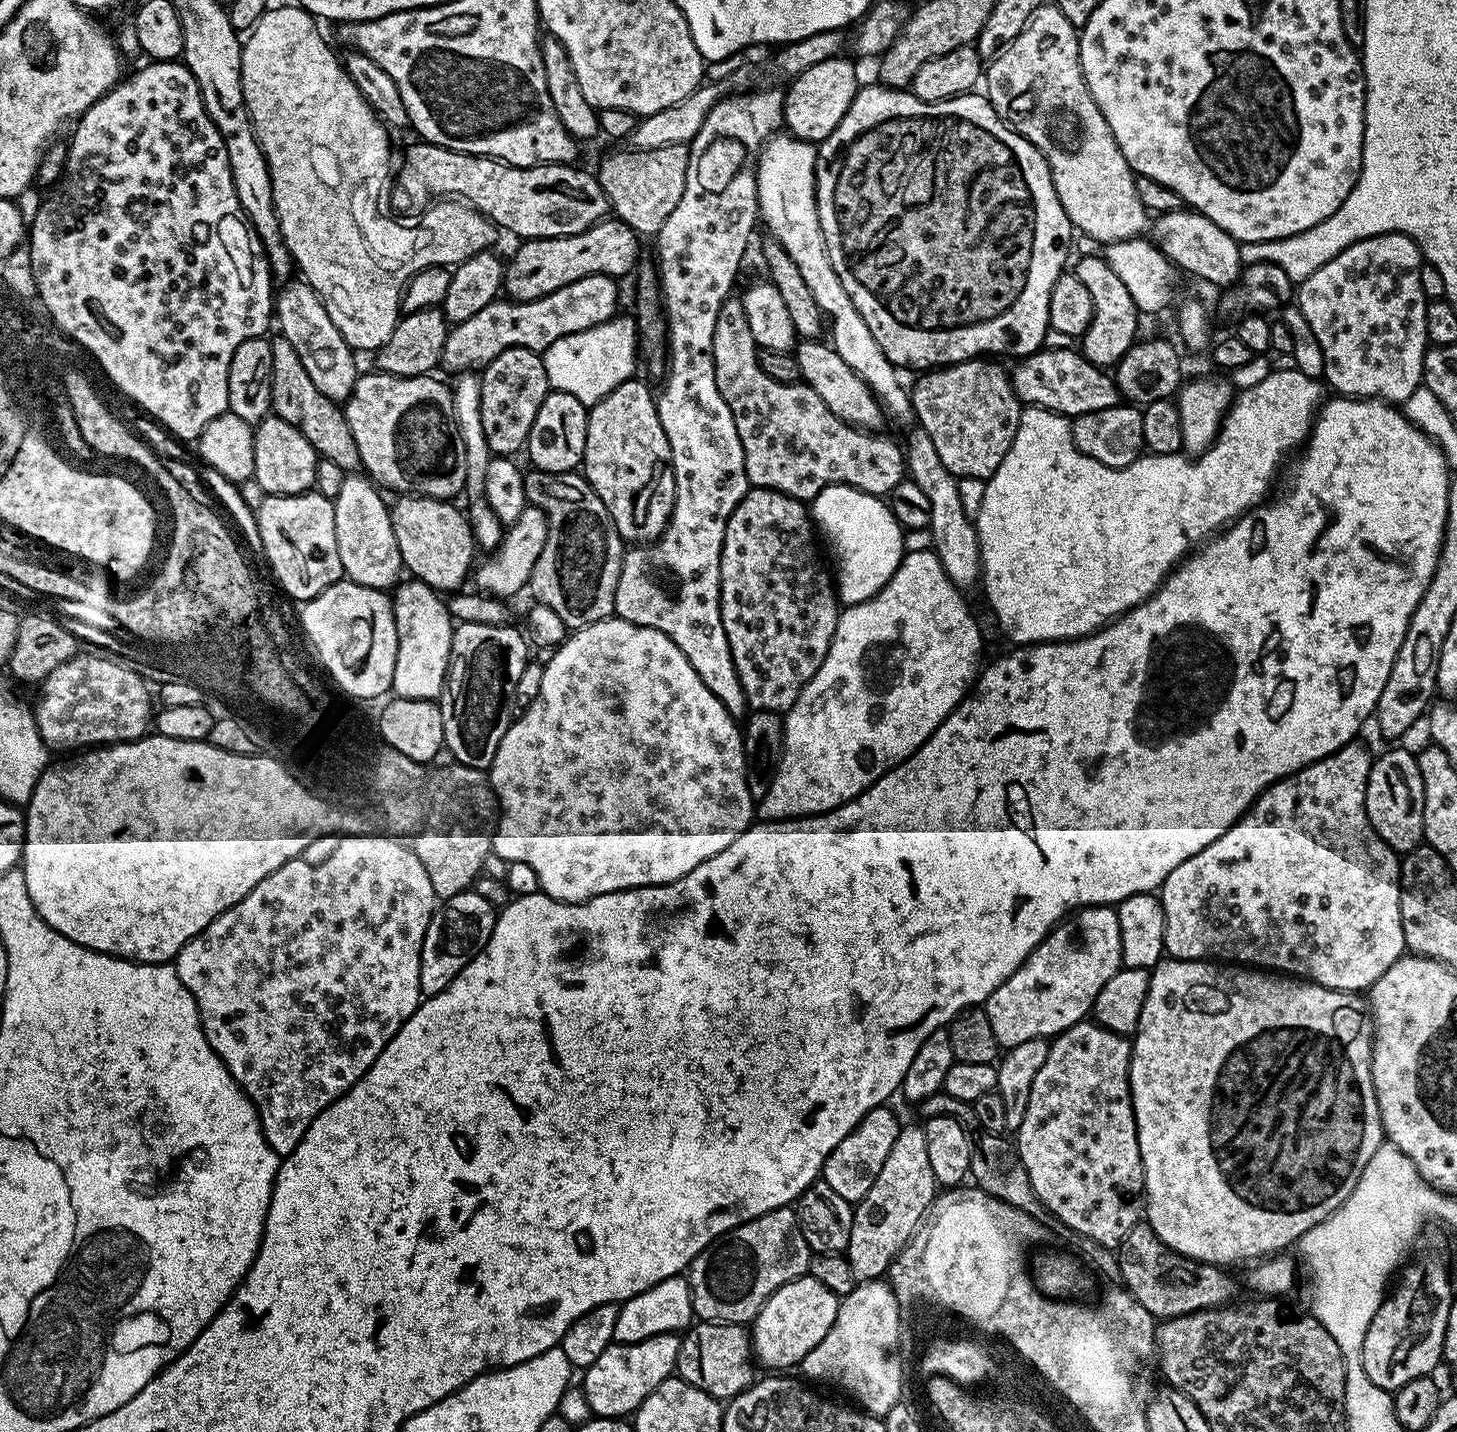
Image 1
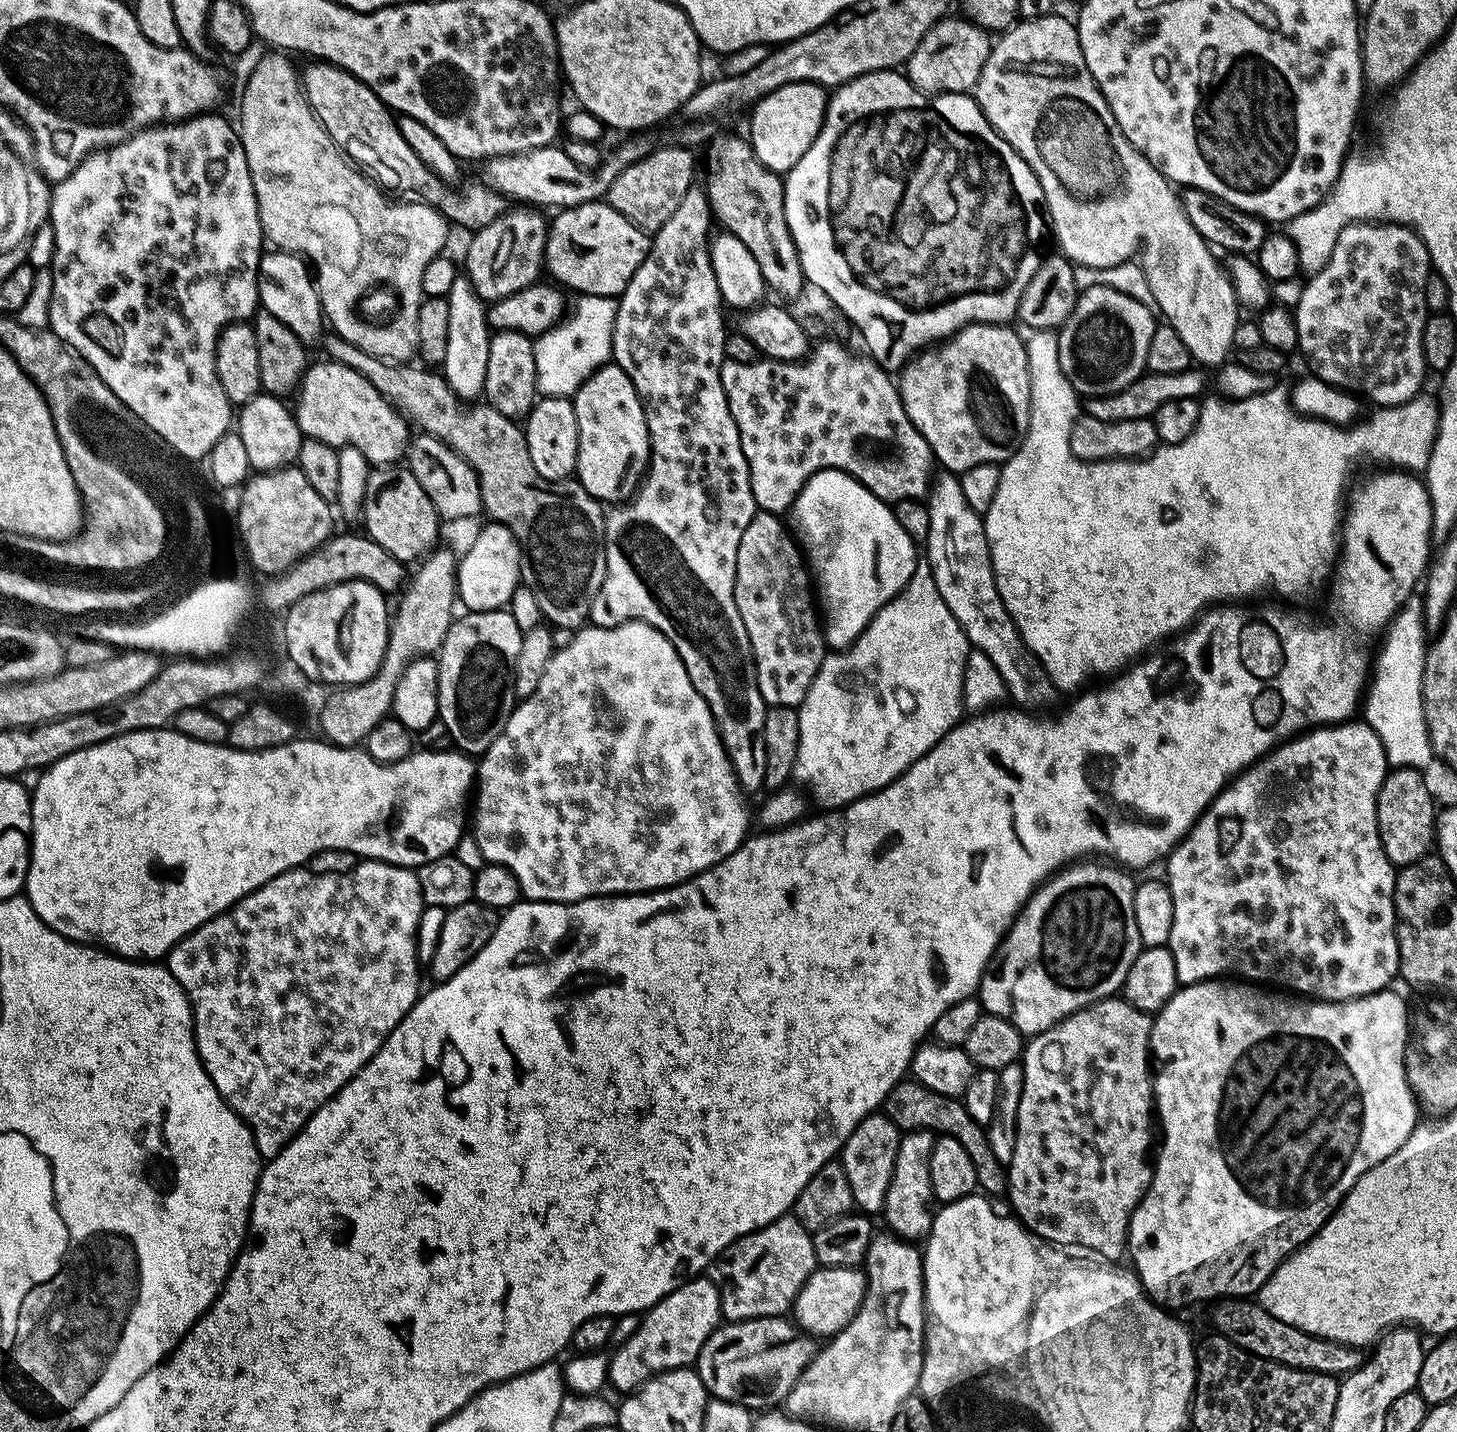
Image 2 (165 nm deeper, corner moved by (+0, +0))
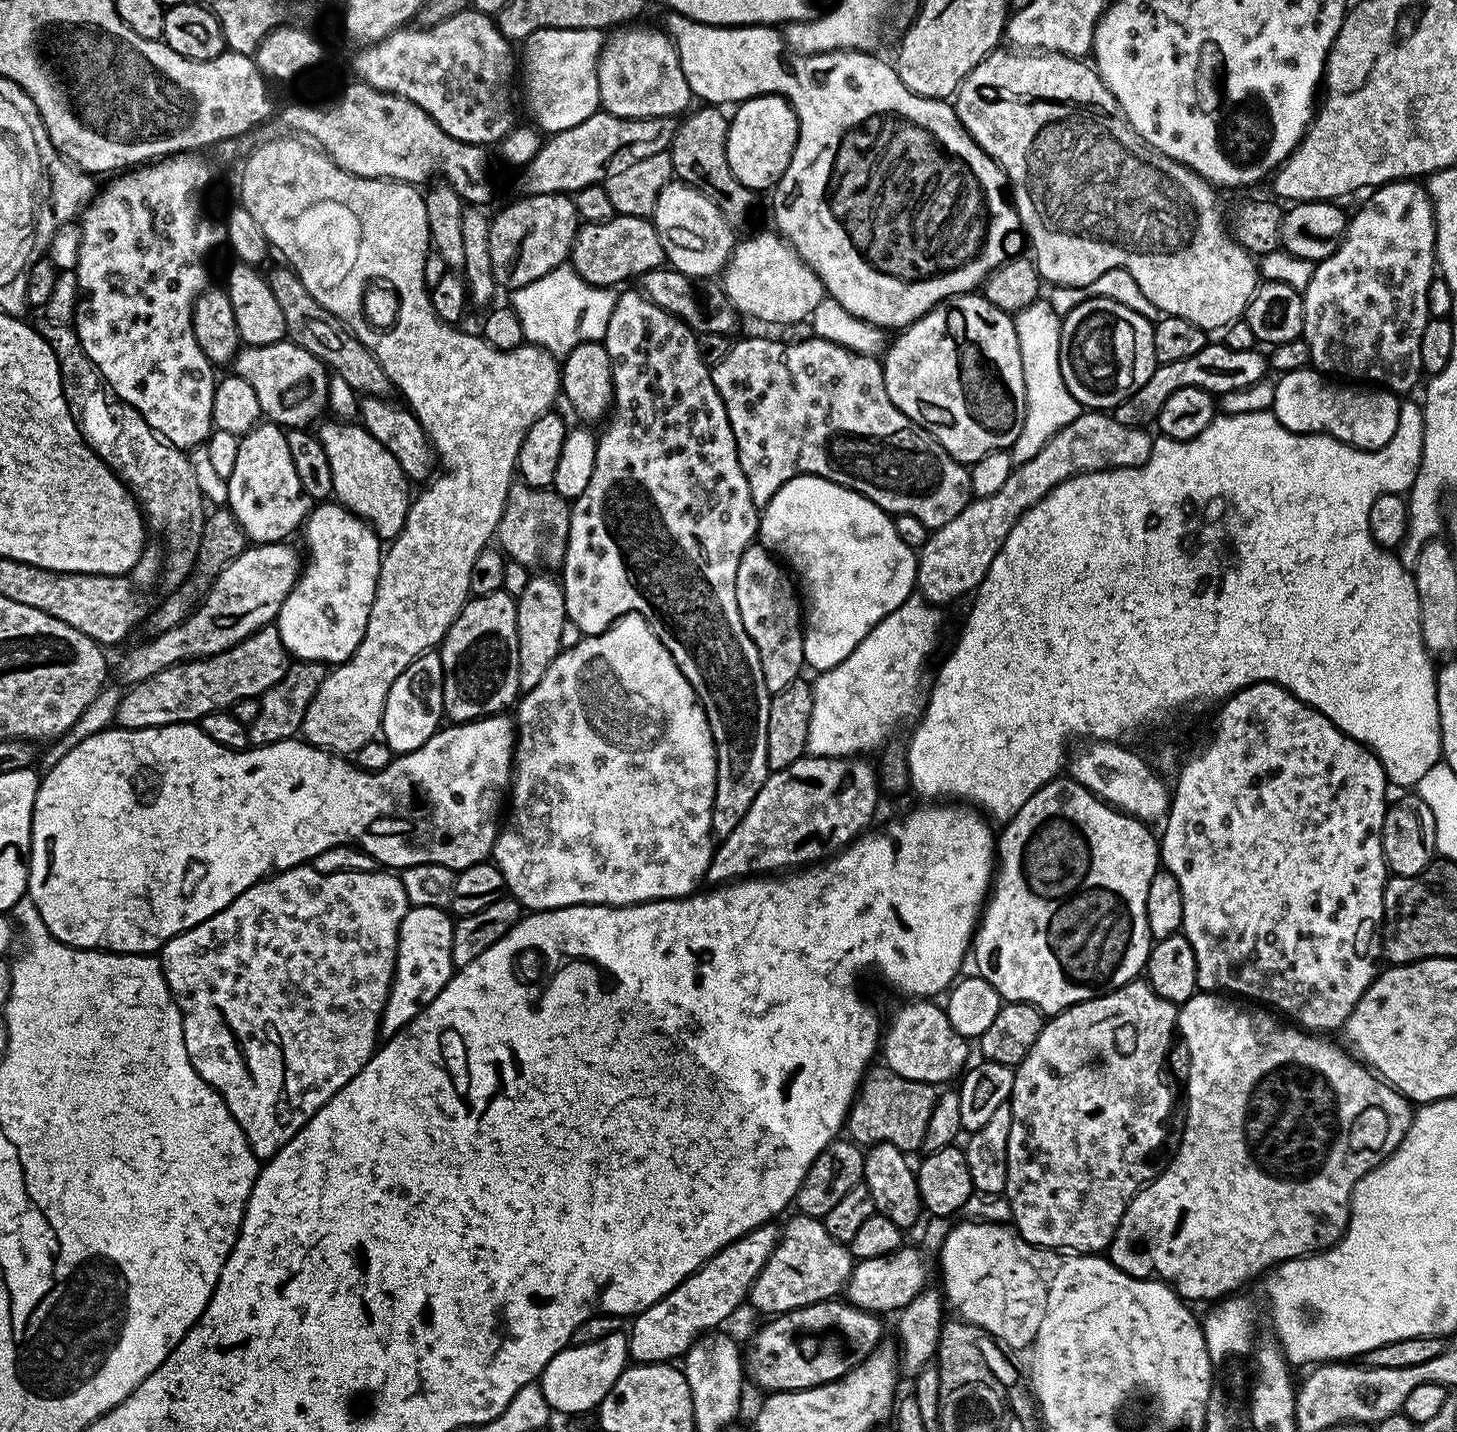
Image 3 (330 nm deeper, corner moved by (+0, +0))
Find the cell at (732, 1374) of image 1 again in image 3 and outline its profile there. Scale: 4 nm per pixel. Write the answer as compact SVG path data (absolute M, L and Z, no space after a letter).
M840 1298L781 1312L769 1320L772 1321L757 1330L752 1345L746 1348L747 1379L765 1388L763 1391L768 1394L797 1392L803 1388L812 1388L815 1384L831 1384L833 1380L841 1380L851 1368L857 1368L870 1353L876 1351L884 1334L884 1324L880 1321L883 1319L877 1313L856 1308Z

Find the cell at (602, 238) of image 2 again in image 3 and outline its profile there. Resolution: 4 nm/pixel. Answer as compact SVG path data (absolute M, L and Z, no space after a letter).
M615 215L606 222L584 222L576 230L576 237L572 243L572 255L570 257L571 271L580 276L588 284L599 288L611 289L612 284L620 284L623 280L635 281L642 274L661 267L665 263L664 251L662 250L662 238L658 238L658 230L651 219L642 216Z

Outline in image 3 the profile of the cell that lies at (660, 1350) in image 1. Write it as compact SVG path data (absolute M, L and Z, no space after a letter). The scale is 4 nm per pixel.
M769 1222L715 1252L697 1272L631 1321L632 1329L626 1332L629 1357L638 1364L667 1364L683 1358L699 1336L719 1329L723 1325L720 1323L730 1319L736 1307L749 1299L754 1278L766 1266L778 1241L777 1225Z

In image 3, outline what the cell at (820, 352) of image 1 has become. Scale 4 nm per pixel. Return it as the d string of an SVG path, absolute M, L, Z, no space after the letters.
M661 266L638 277L638 288L647 300L654 302L654 306L667 308L673 316L677 316L682 323L687 324L697 334L704 331L713 332L716 336L724 336L736 328L736 320L738 321L736 308L728 300L723 287L716 285L715 288L707 279L687 276Z

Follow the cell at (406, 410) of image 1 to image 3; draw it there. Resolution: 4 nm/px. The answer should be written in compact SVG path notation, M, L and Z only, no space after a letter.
M287 338L266 346L250 344L241 347L236 353L234 372L250 382L254 395L258 397L261 413L285 430L307 429L312 426L308 424L315 425L328 408L329 370L314 354L302 350L302 346Z

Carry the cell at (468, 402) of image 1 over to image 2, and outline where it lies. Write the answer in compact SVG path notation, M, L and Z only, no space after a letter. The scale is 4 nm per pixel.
M464 274L457 275L454 286L450 286L446 299L449 304L449 322L447 323L446 356L442 363L442 375L459 400L476 402L484 394L486 361L490 359L490 342L492 341L486 304L480 299L480 295Z

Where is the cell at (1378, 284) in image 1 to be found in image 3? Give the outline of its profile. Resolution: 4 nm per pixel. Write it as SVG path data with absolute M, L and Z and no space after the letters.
M1409 178L1406 180L1394 180L1390 184L1382 184L1379 188L1375 189L1371 193L1372 196L1356 213L1351 213L1348 228L1344 232L1344 238L1341 240L1340 245L1334 250L1334 254L1330 254L1325 260L1319 261L1315 265L1316 268L1312 272L1312 277L1308 280L1308 285L1303 285L1302 295L1304 297L1304 335L1302 339L1306 342L1306 346L1310 350L1310 364L1316 371L1327 374L1332 378L1347 378L1352 382L1367 382L1372 386L1379 386L1381 388L1387 388L1390 392L1397 394L1405 394L1416 383L1419 382L1420 376L1422 377L1422 330L1426 330L1426 322L1430 319L1428 314L1428 303L1426 302L1426 290L1430 290L1430 282L1434 278L1434 273L1437 271L1438 265L1436 263L1436 210L1432 203L1432 195L1428 193L1427 187L1423 183L1417 182L1415 179Z

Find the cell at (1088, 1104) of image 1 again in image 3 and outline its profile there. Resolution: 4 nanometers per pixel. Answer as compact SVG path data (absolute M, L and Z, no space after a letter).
M1144 978L1134 979L1126 986L1107 992L1104 996L1070 1006L1065 1012L1055 1013L1045 1023L1042 1034L1038 1034L1038 1042L1030 1046L1030 1054L1026 1054L1024 1061L1017 1064L1014 1069L1016 1077L1010 1101L1012 1121L1008 1143L1008 1173L1003 1195L1008 1196L1008 1208L1012 1211L1011 1223L1025 1245L1069 1248L1067 1251L1072 1254L1100 1254L1111 1245L1114 1234L1122 1222L1122 1214L1126 1214L1128 1203L1144 1185L1151 1184L1159 1176L1161 1168L1166 1164L1165 1157L1160 1157L1160 1151L1163 1150L1164 1139L1168 1136L1164 1127L1167 1126L1168 1115L1172 1112L1172 1088L1164 1081L1164 1059L1172 1048L1172 1036L1174 1040L1177 1028L1177 1005L1158 995Z

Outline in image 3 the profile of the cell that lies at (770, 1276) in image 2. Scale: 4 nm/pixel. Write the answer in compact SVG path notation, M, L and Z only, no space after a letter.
M793 1215L784 1228L782 1224L776 1249L752 1283L750 1304L760 1312L779 1314L839 1297L852 1272L854 1257L849 1245L830 1238L823 1219Z

